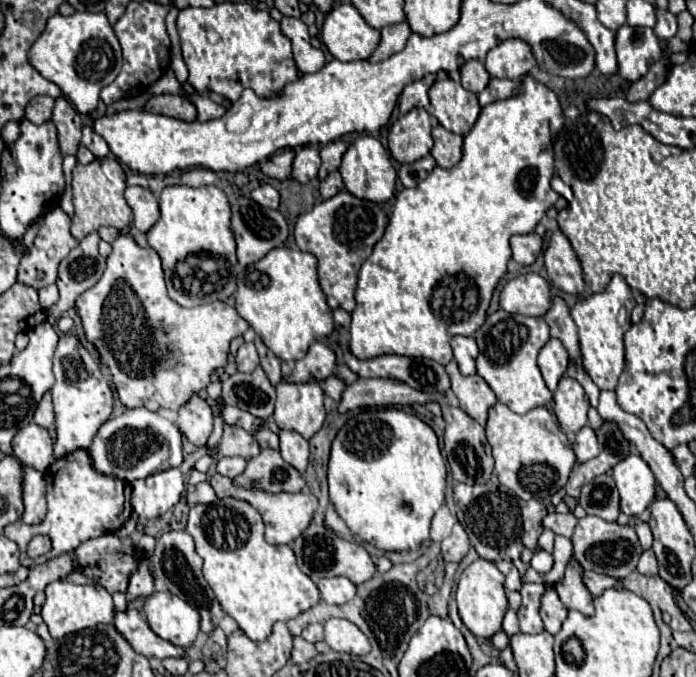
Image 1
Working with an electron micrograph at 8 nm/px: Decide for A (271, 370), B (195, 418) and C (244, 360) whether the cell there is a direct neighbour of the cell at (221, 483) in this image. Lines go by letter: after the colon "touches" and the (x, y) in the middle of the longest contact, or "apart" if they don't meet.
A: apart
B: apart
C: apart

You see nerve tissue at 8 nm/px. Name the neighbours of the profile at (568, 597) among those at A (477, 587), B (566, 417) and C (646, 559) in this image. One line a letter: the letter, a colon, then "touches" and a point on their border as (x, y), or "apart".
A: apart
B: apart
C: apart

